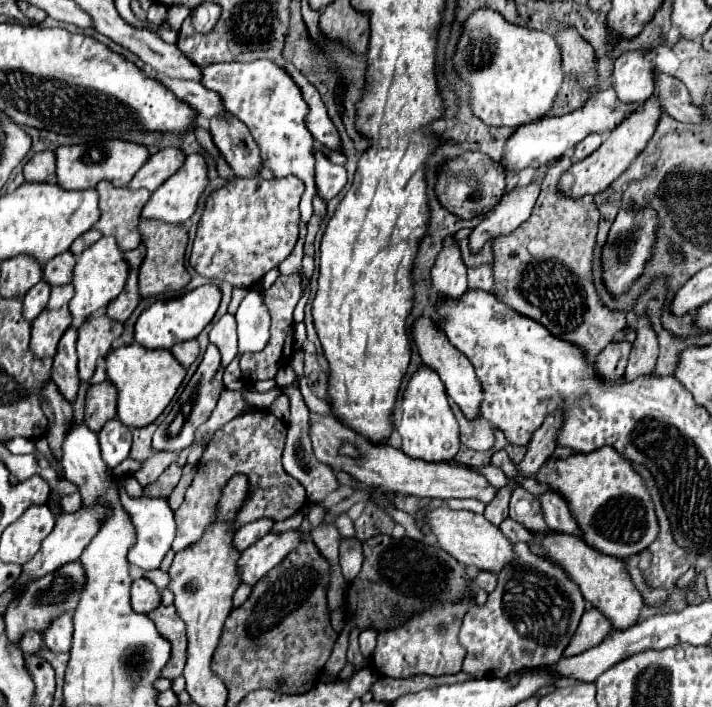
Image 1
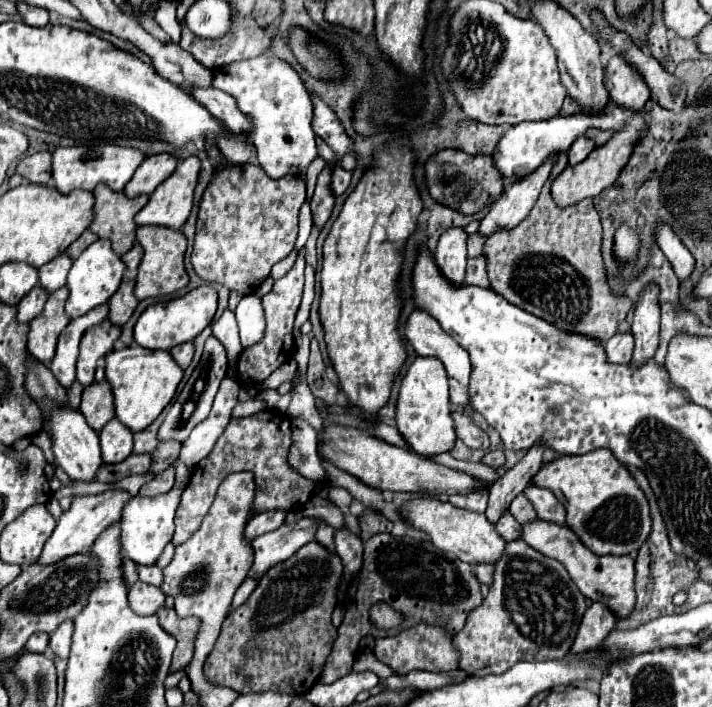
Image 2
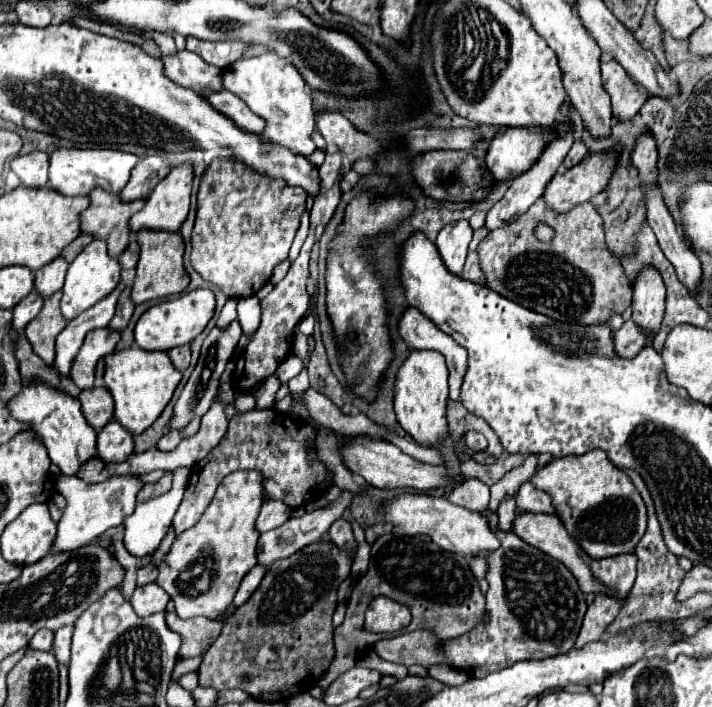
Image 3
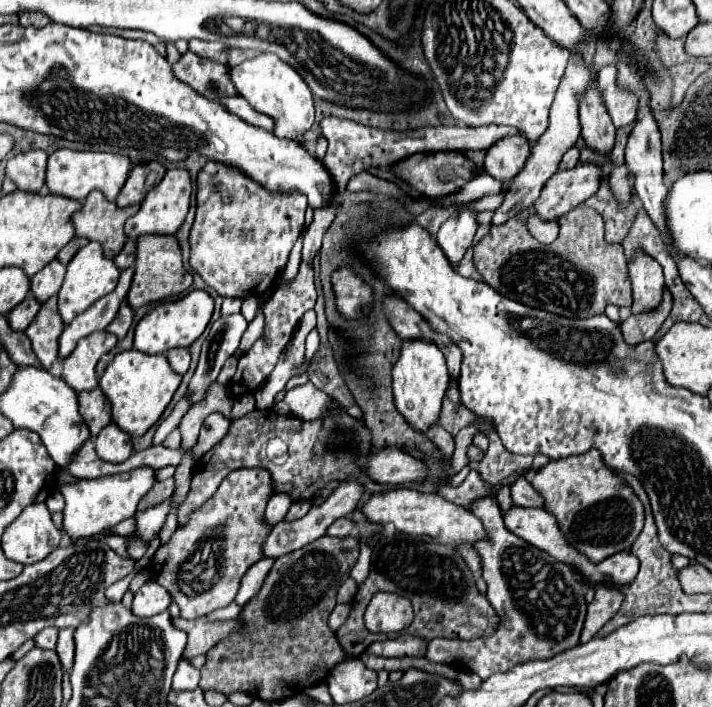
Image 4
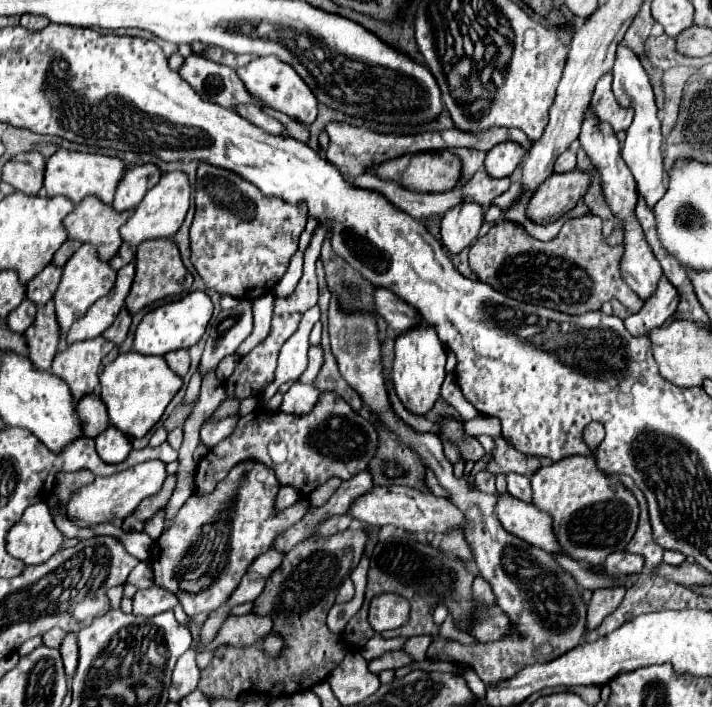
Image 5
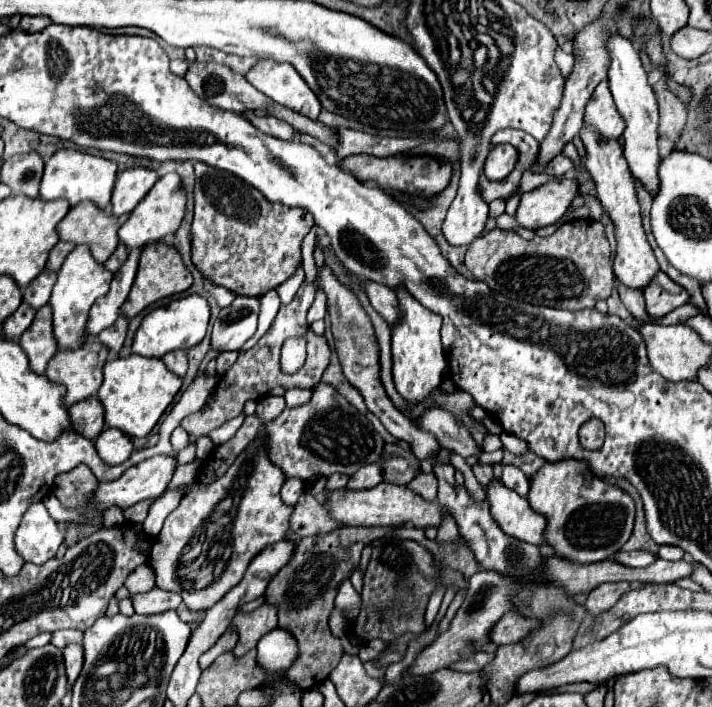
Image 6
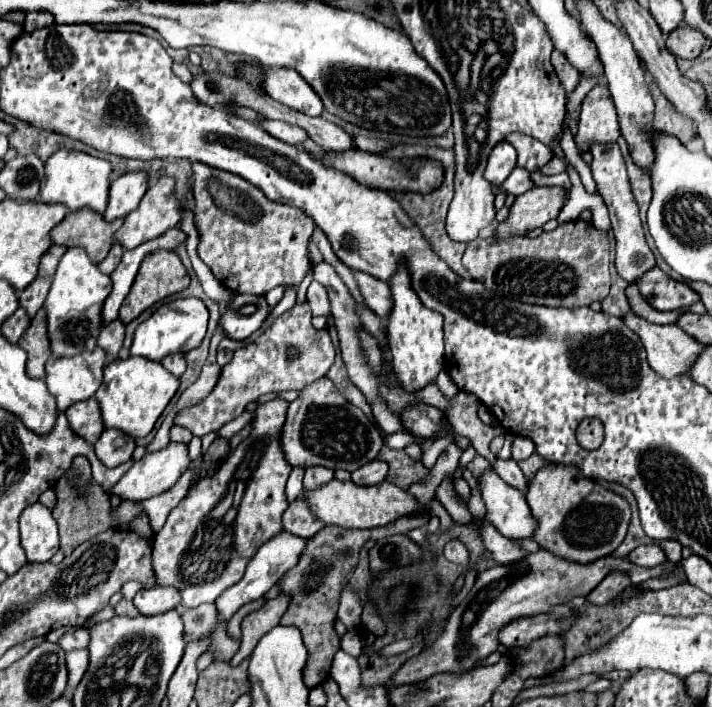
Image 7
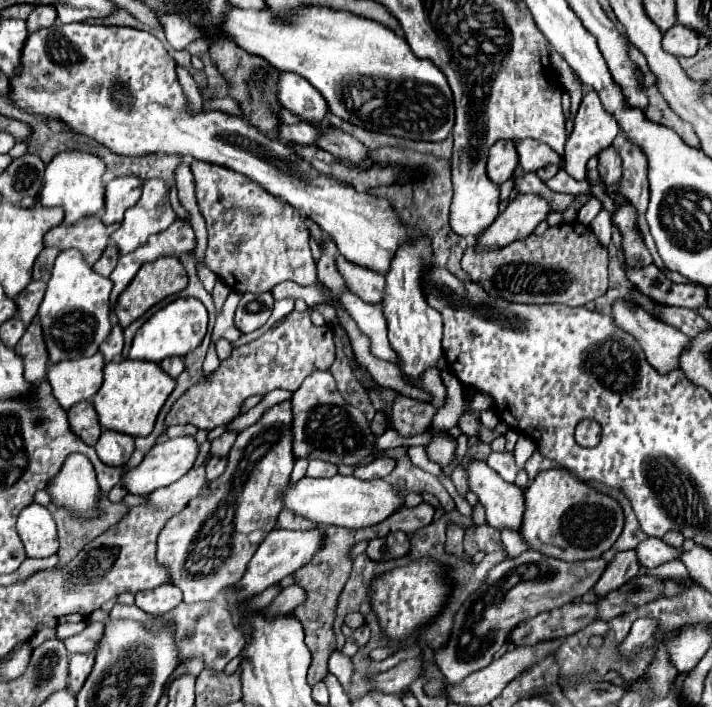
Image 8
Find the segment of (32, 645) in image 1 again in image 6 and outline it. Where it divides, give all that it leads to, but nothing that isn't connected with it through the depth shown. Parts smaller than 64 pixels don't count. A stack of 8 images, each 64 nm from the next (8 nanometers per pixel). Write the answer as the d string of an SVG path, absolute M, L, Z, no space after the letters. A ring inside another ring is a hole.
M56 630L52 636L52 644L58 646L60 650L64 646L68 646L68 642L76 642L82 644L82 632L80 630Z

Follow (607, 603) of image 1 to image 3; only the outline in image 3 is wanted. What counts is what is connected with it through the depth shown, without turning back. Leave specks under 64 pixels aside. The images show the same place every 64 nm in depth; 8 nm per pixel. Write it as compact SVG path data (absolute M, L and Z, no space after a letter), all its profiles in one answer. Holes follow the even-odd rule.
M522 512L516 514L514 522L512 522L512 532L518 534L524 542L528 542L530 546L536 546L538 550L542 550L544 554L560 560L578 580L580 590L584 594L588 592L608 592L618 598L626 598L628 590L634 584L636 578L636 556L634 554L618 554L612 558L602 558L602 560L592 560L588 554L584 554L584 550L568 536L566 528L562 526L562 522L558 520L556 514L536 514L536 512Z

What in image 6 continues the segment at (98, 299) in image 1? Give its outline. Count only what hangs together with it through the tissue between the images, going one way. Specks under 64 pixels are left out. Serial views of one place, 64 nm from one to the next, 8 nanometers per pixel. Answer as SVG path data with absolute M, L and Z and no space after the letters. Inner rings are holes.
M76 246L64 260L62 268L58 270L58 280L54 284L50 306L52 306L52 326L54 326L54 338L58 342L58 348L62 350L74 350L86 344L90 340L86 326L88 326L88 312L98 296L104 296L110 290L112 272L108 272L102 264L98 264L88 246Z

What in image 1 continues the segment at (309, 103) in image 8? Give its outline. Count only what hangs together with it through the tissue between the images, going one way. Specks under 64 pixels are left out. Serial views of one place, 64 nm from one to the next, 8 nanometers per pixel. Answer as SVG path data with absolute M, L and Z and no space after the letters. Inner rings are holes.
M256 60L256 62L232 62L232 64L214 64L202 70L202 86L208 90L216 90L222 98L226 108L240 118L250 134L254 136L260 156L262 168L268 168L274 178L284 176L298 176L306 184L306 192L300 202L300 218L304 224L312 218L312 196L316 192L314 186L314 158L312 146L314 138L308 134L304 126L304 118L308 116L308 104L304 104L302 90L296 86L292 76L282 68L276 66L272 60Z

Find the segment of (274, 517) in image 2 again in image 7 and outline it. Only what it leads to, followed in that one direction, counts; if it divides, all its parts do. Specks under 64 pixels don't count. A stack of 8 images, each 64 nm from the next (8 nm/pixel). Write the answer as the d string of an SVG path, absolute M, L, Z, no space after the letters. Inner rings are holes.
M292 468L288 484L286 484L286 498L288 498L288 502L296 500L296 496L302 492L302 478L304 478L304 468Z

